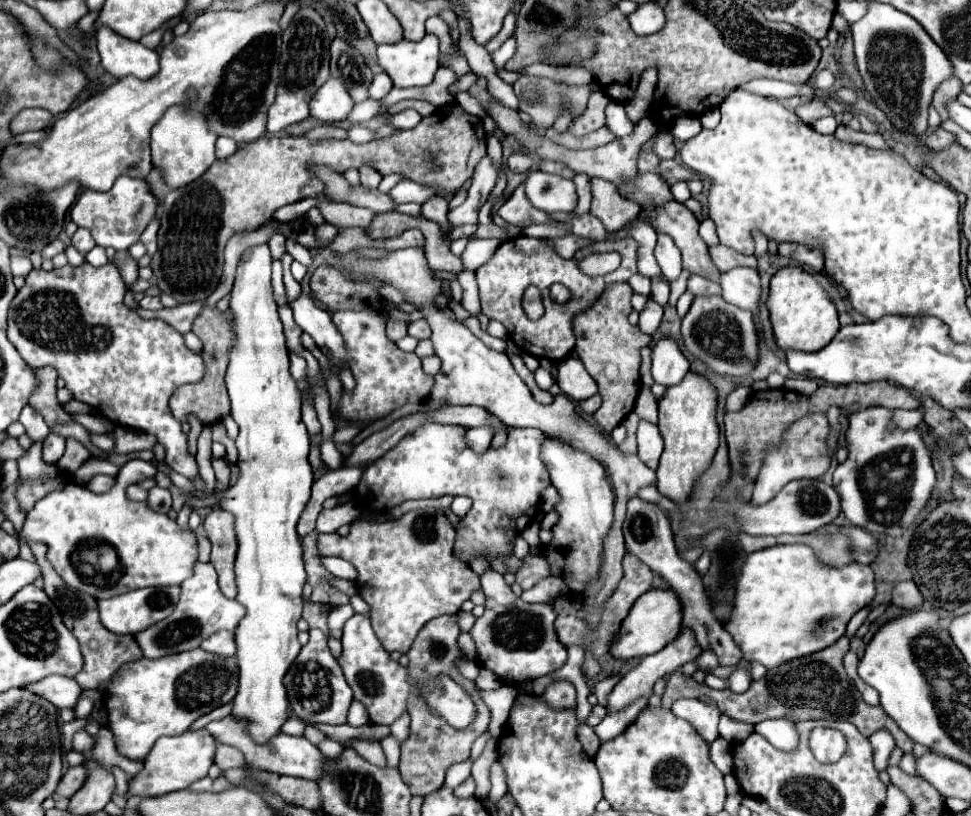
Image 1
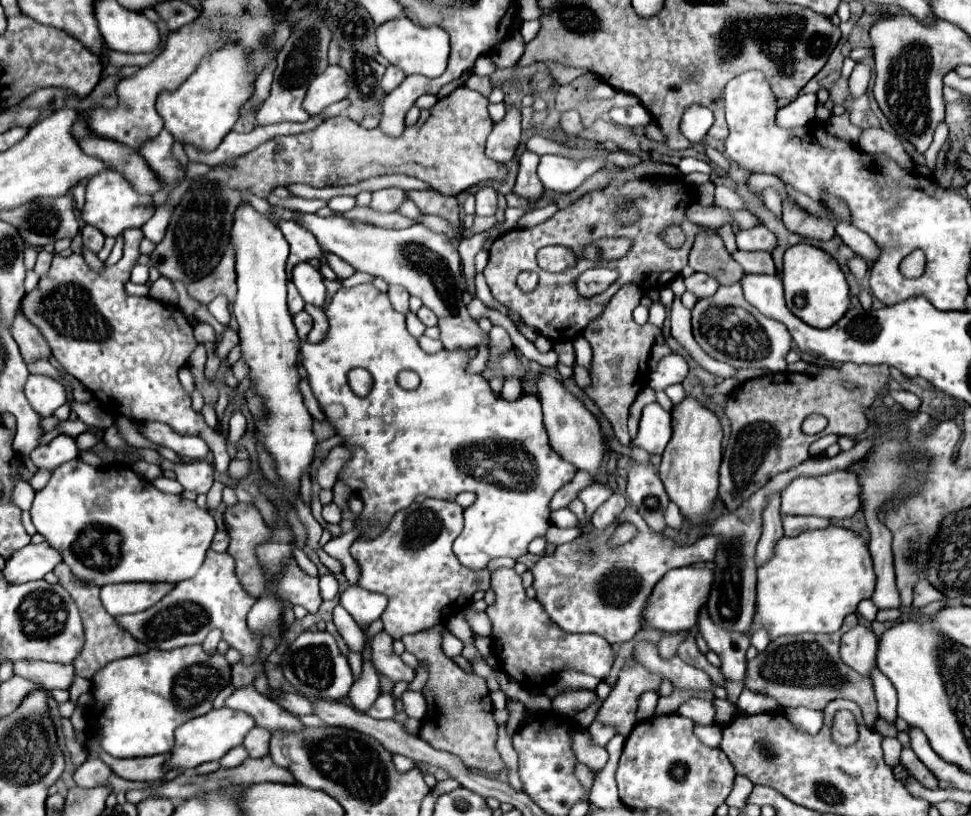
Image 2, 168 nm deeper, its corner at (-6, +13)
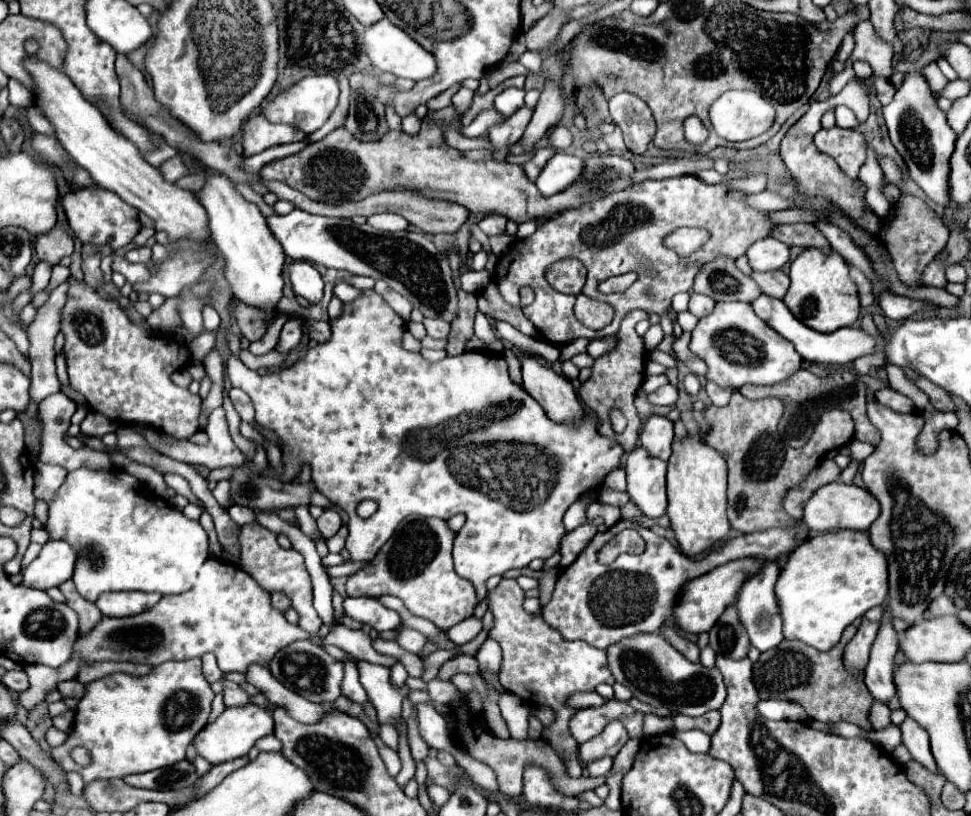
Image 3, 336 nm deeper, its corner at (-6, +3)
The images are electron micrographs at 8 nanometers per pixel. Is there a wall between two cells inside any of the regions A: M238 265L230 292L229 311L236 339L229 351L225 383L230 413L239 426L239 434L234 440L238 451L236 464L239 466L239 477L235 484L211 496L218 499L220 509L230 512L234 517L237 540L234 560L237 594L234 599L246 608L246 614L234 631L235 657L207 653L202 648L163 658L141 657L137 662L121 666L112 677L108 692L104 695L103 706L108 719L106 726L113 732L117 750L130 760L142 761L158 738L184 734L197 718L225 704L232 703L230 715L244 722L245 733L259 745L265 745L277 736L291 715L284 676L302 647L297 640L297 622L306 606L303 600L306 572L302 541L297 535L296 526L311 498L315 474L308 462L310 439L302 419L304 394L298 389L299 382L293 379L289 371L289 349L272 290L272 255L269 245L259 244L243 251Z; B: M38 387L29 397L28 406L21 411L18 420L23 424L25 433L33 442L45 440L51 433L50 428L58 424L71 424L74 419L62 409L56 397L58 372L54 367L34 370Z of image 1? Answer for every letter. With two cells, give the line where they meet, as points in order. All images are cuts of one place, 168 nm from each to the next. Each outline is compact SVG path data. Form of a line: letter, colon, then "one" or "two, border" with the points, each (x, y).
A: two, border (235, 656), (238, 666), (238, 681), (236, 694), (232, 702)
B: two, border (28, 406), (30, 405), (44, 419), (49, 428)

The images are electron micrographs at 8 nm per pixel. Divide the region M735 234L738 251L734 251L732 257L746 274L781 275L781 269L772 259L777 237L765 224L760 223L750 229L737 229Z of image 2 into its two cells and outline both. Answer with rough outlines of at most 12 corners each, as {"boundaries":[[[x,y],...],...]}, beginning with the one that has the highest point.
{"boundaries":[[[762,223],[737,229],[738,250],[772,253],[777,237]],[[734,251],[746,274],[781,275],[772,253]]]}

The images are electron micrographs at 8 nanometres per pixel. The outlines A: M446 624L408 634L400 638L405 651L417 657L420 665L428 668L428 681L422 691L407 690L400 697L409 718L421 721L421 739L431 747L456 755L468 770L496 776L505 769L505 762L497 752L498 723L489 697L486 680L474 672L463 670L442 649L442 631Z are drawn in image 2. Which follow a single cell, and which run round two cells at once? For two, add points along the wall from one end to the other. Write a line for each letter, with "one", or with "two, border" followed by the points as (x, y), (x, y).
A: two, border (422, 691), (427, 710), (421, 721)

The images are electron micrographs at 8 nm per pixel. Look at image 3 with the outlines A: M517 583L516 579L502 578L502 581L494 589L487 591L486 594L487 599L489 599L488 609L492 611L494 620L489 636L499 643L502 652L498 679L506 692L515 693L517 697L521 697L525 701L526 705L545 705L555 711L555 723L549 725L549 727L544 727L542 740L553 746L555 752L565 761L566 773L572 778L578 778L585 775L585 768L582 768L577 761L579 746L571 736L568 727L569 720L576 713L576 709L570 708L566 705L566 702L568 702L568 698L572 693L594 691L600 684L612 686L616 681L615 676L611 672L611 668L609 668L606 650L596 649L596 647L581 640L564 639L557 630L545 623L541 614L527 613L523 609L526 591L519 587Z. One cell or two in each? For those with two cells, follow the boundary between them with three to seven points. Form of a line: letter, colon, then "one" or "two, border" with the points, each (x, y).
A: one

